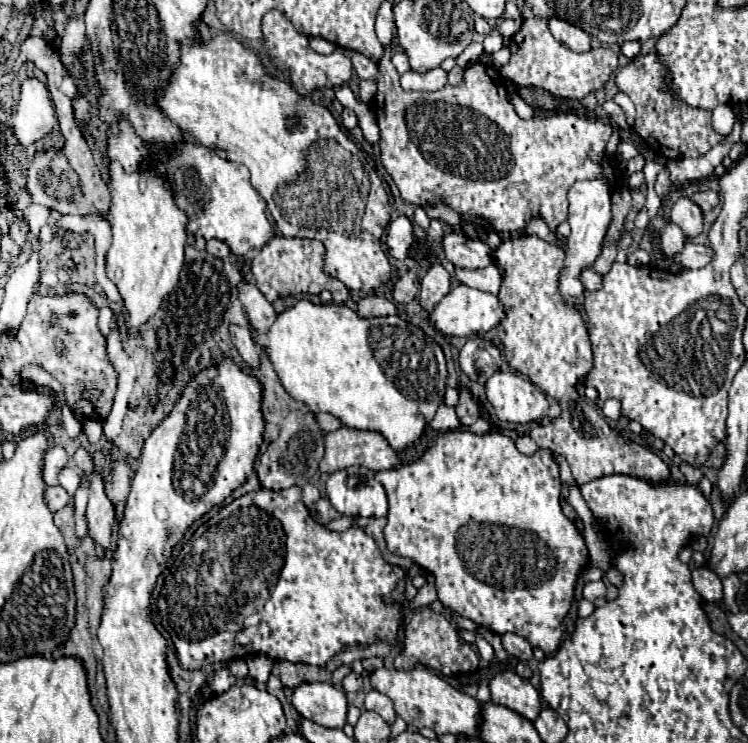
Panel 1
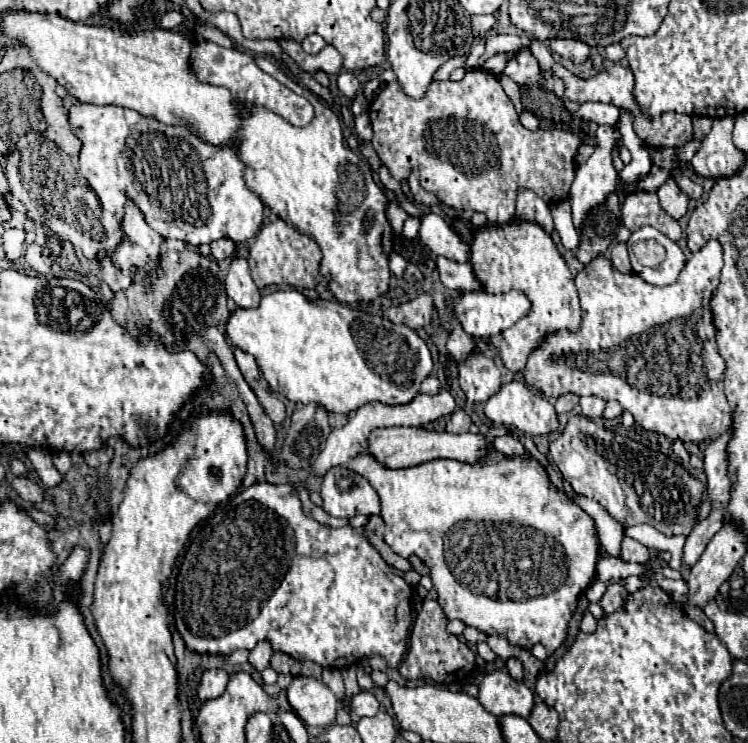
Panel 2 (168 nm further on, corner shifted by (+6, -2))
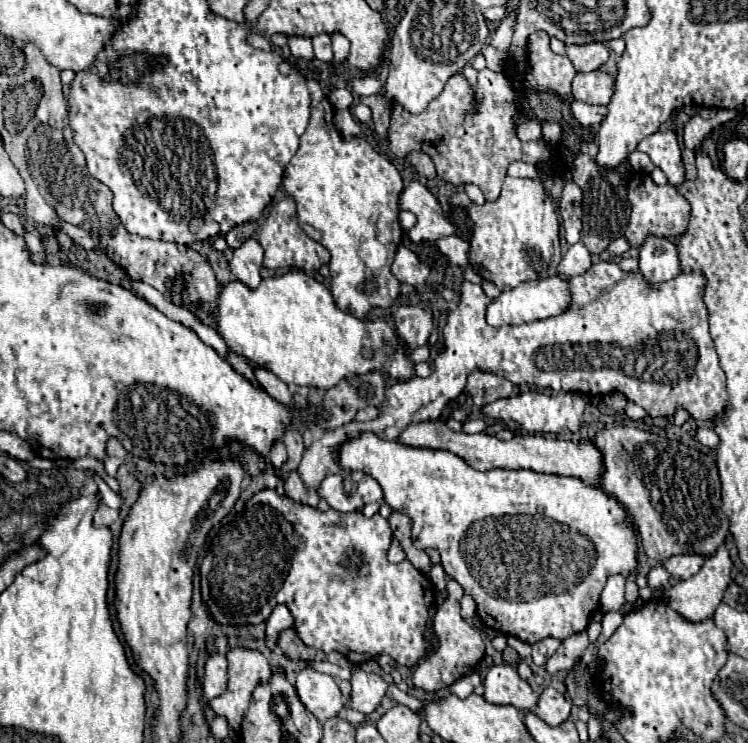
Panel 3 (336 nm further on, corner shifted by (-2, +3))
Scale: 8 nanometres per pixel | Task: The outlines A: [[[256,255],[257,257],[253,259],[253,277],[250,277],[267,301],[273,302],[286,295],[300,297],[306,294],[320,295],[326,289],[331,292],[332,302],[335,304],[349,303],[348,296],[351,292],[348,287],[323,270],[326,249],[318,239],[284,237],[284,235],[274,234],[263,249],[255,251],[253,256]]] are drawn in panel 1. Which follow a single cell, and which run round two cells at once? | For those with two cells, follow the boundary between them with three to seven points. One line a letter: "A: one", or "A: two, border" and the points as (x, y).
A: one

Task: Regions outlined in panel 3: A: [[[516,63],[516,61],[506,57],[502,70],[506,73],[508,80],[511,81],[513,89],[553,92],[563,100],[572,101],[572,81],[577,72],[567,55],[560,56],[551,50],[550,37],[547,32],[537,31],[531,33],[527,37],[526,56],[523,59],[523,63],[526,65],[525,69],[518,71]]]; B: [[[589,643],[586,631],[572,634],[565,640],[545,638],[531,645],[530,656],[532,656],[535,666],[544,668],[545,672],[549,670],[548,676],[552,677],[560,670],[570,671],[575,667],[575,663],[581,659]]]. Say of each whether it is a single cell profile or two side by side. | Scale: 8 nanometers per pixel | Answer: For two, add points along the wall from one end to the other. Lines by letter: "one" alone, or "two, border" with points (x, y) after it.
A: one
B: two, border (562, 640), (553, 655), (545, 663), (544, 668)

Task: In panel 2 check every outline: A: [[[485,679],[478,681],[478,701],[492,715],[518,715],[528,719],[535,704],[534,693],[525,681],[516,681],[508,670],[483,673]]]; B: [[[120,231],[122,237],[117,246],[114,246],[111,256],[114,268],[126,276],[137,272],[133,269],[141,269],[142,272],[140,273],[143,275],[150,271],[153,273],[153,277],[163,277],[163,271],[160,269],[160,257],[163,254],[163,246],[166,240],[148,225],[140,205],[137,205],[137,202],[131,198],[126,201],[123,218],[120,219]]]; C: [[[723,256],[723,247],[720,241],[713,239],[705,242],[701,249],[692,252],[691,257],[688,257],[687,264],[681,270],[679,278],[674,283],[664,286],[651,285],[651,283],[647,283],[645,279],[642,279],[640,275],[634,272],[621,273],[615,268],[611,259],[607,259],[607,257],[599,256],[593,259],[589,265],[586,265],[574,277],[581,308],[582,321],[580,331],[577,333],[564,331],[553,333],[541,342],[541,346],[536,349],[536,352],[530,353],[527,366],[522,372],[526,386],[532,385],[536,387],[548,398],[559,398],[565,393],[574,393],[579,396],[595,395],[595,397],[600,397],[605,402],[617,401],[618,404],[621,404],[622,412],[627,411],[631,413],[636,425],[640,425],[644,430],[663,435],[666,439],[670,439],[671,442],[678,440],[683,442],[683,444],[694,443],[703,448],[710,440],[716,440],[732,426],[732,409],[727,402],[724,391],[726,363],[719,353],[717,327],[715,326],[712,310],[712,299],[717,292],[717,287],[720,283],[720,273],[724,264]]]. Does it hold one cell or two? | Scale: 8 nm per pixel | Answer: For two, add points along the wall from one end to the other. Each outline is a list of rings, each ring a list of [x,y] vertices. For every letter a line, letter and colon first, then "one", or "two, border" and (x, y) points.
A: one
B: one
C: one

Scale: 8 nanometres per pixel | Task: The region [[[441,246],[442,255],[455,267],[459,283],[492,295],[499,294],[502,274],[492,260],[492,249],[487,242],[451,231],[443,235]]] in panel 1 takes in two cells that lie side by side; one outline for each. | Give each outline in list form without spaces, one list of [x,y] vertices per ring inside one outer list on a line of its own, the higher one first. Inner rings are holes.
[[[459,231],[444,234],[441,246],[442,255],[451,261],[454,267],[475,270],[485,268],[493,261],[492,249],[487,242],[471,239]]]
[[[494,261],[485,268],[475,270],[455,267],[455,277],[459,283],[467,287],[474,287],[492,295],[499,294],[502,274]]]

